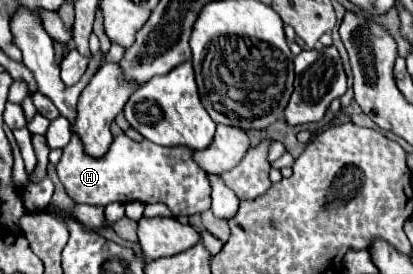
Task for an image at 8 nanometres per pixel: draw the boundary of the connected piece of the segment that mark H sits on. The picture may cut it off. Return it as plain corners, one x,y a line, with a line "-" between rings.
72,133
70,143
64,147
64,155
56,165
58,177
66,187
68,195
76,203
88,205
108,205
112,201
140,201
140,203
164,203
178,215
194,215
210,209
210,179
204,169
200,169
192,159
192,149
188,147
160,147
152,141
132,141
126,135
114,137
108,153
104,157
90,157
84,153
84,145

